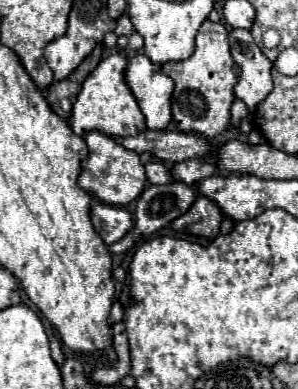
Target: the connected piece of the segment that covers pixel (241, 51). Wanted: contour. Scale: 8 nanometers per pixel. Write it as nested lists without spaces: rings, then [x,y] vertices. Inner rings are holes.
[[[230,29],[230,51],[234,61],[242,69],[234,93],[238,99],[246,103],[250,111],[254,111],[258,103],[262,103],[272,91],[272,77],[270,77],[272,63],[254,43],[250,31]]]

